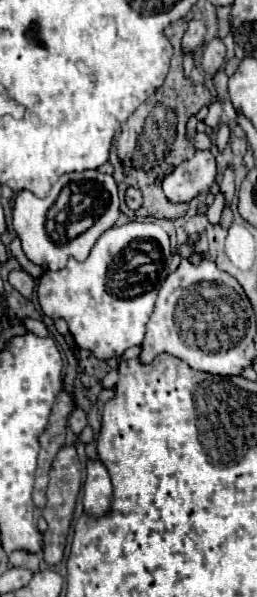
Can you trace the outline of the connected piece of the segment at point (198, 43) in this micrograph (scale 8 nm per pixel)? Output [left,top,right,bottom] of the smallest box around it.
[182,21,206,55]

